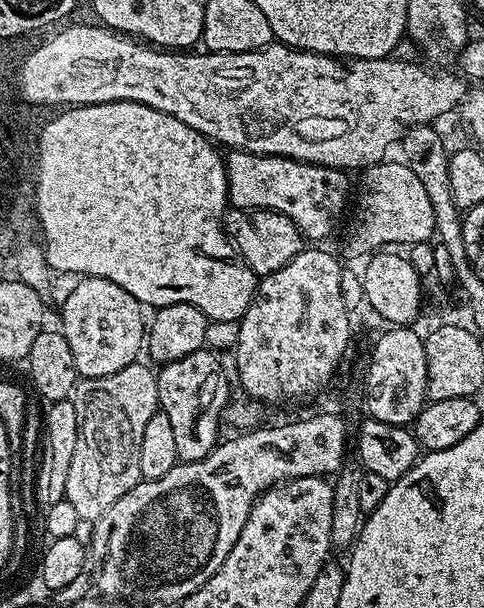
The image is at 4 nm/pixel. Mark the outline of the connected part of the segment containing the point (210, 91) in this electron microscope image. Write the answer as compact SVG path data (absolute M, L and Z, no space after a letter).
M87 25L62 26L58 35L50 37L46 43L41 43L21 63L21 72L17 75L17 87L21 90L20 98L30 105L42 105L46 103L53 109L61 109L66 105L88 105L90 103L142 103L151 109L159 109L179 121L183 125L191 125L200 135L212 139L214 144L226 143L226 148L235 151L246 151L256 155L278 155L279 157L291 157L304 163L314 163L324 167L339 167L350 169L357 167L364 169L374 163L382 162L386 158L385 150L396 144L401 136L410 127L419 127L432 124L433 119L445 115L448 111L456 112L465 100L467 94L466 80L460 74L449 69L434 69L432 66L420 67L417 63L404 63L398 57L386 57L383 59L343 59L335 55L320 55L310 51L299 51L296 47L287 47L276 41L258 51L244 51L243 53L200 53L201 55L189 55L193 53L174 53L169 49L154 49L144 42L133 37L126 37L121 33L114 33L104 25L88 27Z

